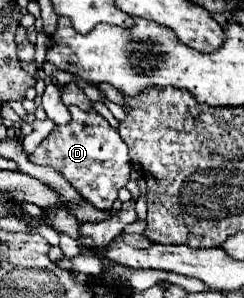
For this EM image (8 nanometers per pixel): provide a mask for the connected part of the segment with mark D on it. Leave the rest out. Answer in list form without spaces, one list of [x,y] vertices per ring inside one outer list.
[[[73,106],[69,112],[73,120],[65,126],[55,126],[29,156],[29,160],[39,166],[53,166],[87,202],[99,210],[111,210],[113,202],[117,200],[117,192],[129,182],[131,162],[127,156],[127,144],[123,144],[119,132],[113,130],[101,114],[85,112]]]

